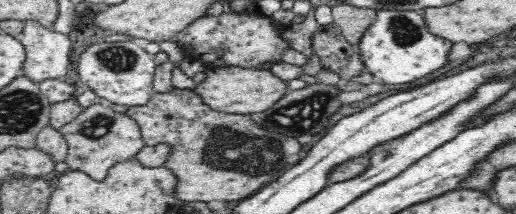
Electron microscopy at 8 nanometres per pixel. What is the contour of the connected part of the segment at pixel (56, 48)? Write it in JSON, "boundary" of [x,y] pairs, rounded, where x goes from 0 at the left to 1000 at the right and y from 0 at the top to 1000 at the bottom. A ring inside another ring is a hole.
{"boundary":[[[70,93],[47,98],[43,164],[33,178],[47,215],[50,276],[45,350],[68,388],[95,369],[122,369],[136,313],[136,178]]]}

